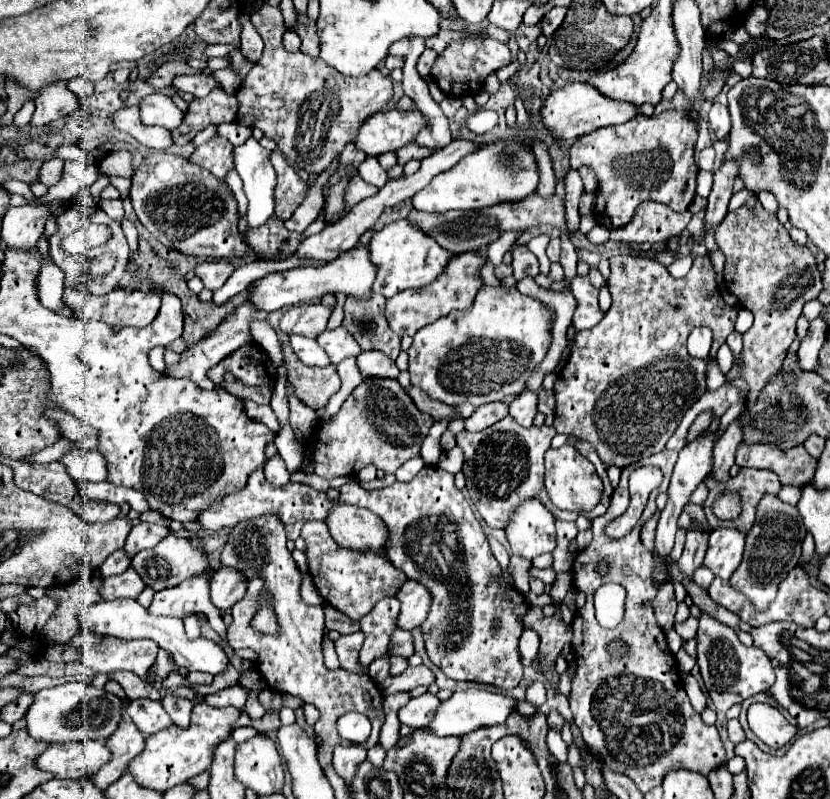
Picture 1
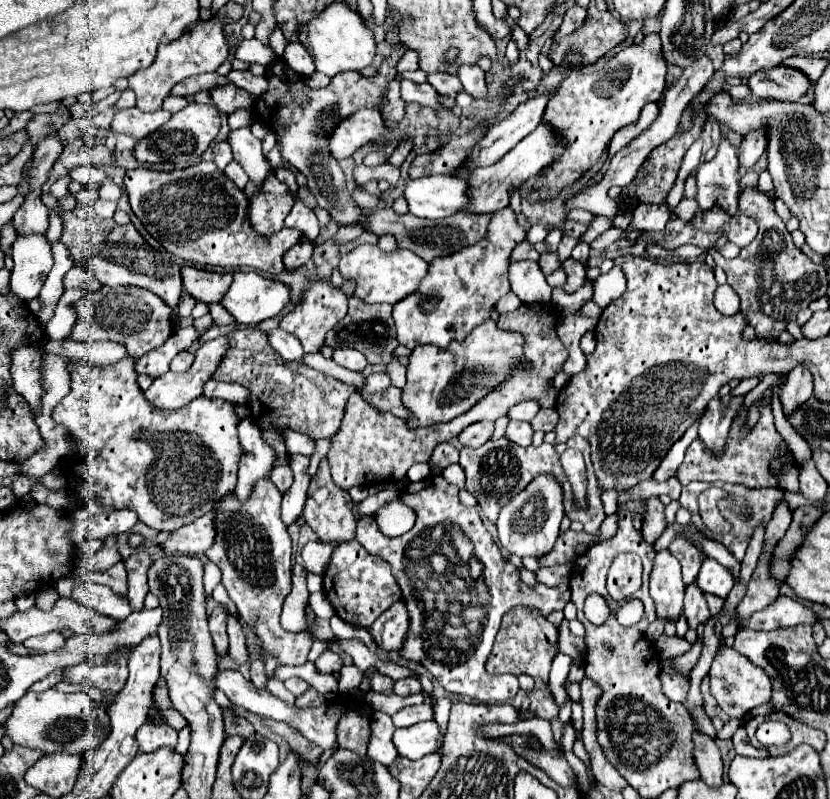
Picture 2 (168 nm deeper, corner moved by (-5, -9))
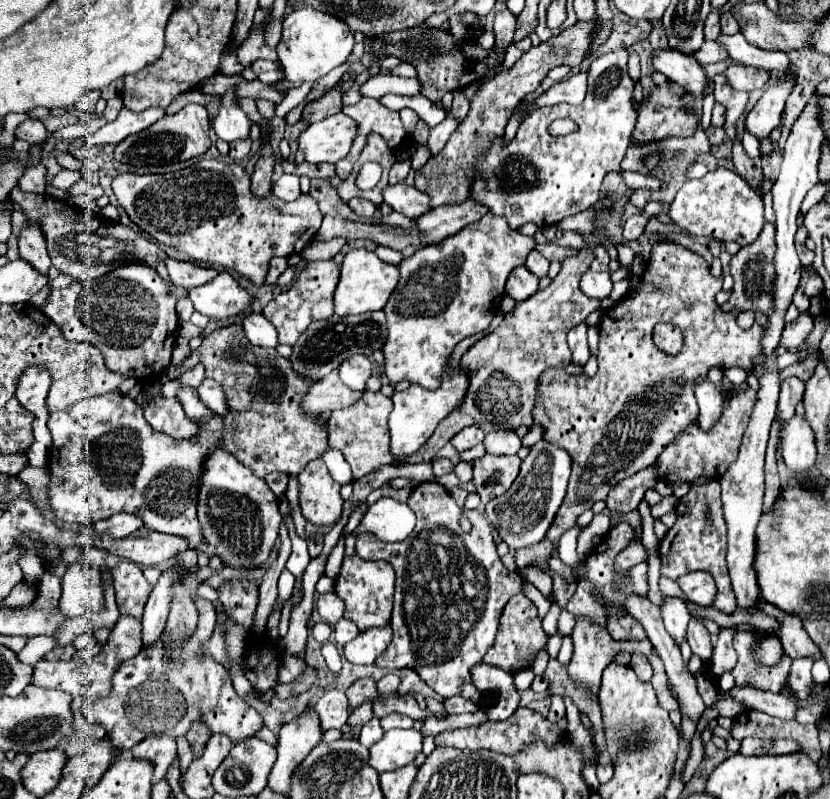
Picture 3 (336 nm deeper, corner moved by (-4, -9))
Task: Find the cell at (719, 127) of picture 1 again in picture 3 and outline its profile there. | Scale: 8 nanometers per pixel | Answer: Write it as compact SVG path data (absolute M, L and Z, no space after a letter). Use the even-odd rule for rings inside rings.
M726 166L712 168L700 180L688 180L670 204L668 214L674 224L692 236L716 238L720 242L738 242L740 246L754 242L764 224L762 196L758 196L742 176Z

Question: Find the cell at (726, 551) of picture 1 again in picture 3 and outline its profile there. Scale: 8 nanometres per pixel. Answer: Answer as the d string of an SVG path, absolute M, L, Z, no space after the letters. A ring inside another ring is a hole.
M698 570L698 572L684 574L682 578L678 578L678 584L684 590L684 594L696 604L710 604L718 594L716 582L710 572Z

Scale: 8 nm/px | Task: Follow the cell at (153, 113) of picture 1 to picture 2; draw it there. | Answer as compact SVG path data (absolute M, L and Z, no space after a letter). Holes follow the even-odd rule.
M129 108L129 110L117 110L109 128L113 132L129 134L129 136L141 140L147 134L161 128L169 118L171 118L171 114L167 110L157 110L151 114L145 114L139 108Z

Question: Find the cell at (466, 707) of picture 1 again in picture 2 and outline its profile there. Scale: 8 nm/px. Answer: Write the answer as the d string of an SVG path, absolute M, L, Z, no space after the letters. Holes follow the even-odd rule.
M427 720L415 726L397 728L393 734L393 744L397 748L397 756L419 760L425 754L431 754L437 750L437 736L439 736L437 722Z

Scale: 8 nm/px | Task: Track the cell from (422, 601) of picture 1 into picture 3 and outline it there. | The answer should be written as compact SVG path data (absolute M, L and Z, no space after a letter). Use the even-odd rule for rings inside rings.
M378 626L360 632L352 642L344 646L344 656L352 664L374 664L376 658L392 642L392 626Z

